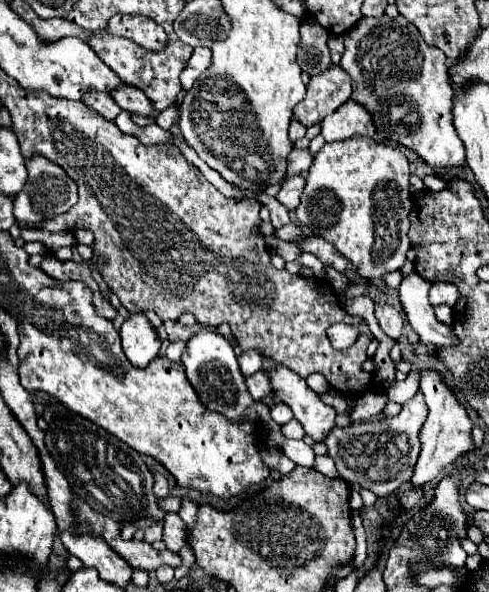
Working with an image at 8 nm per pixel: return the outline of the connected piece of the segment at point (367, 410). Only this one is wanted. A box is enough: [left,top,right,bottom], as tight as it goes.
[351,391,387,423]

